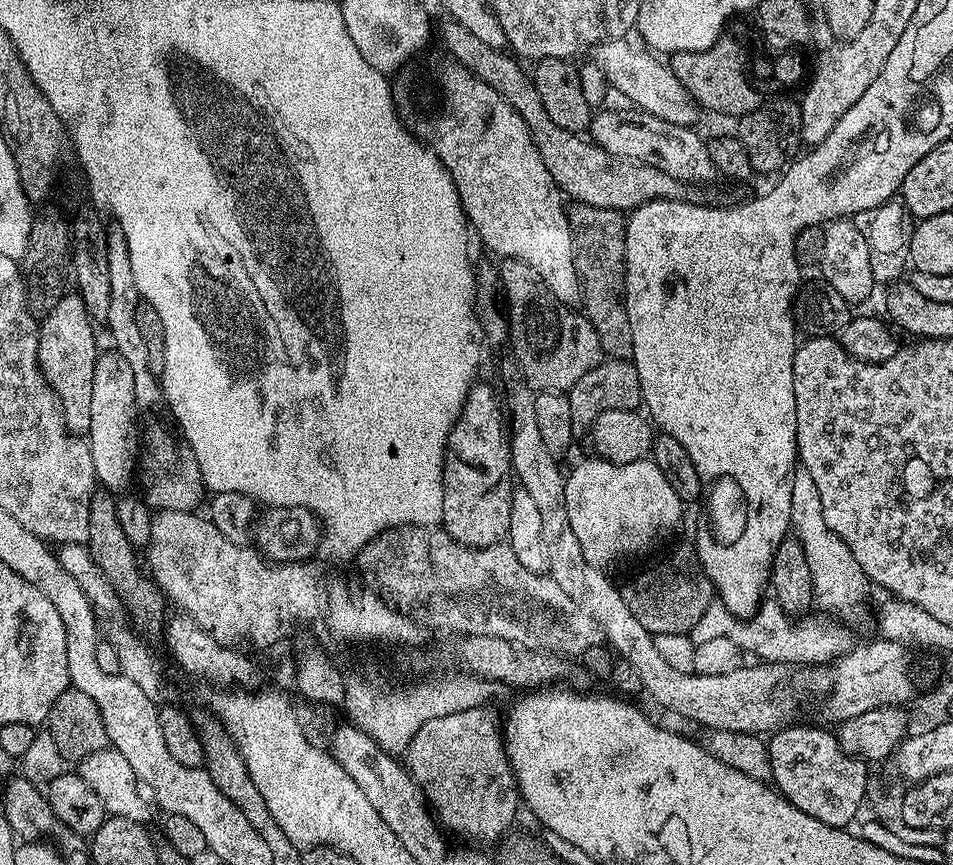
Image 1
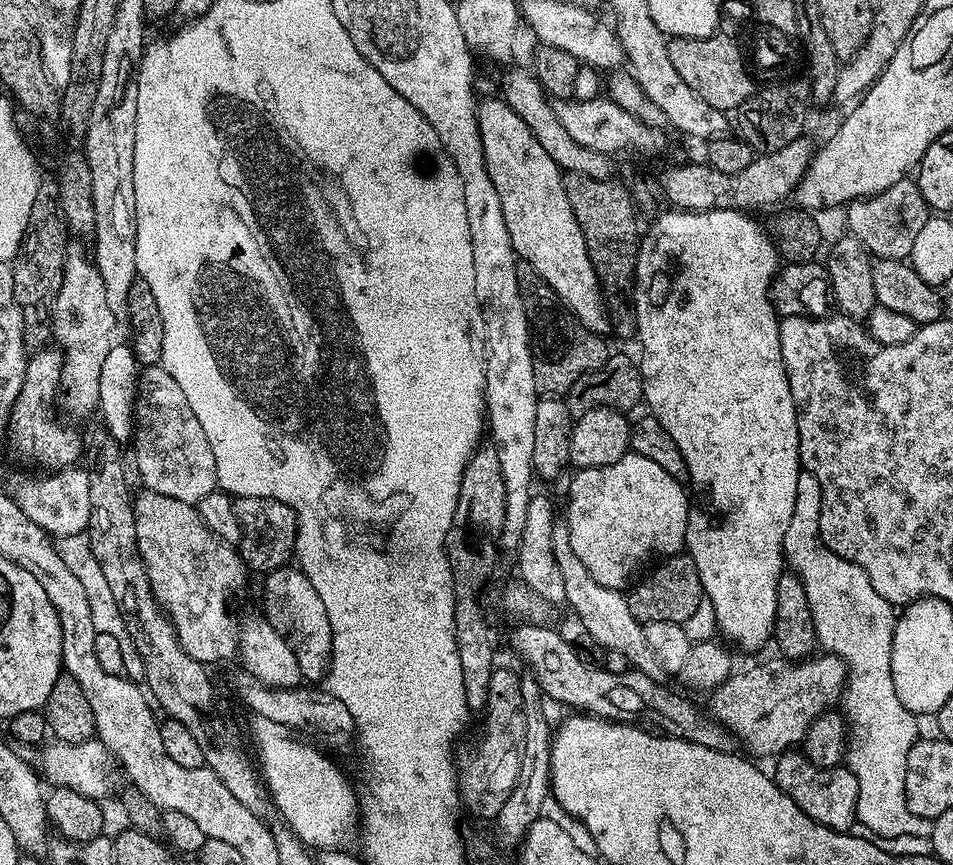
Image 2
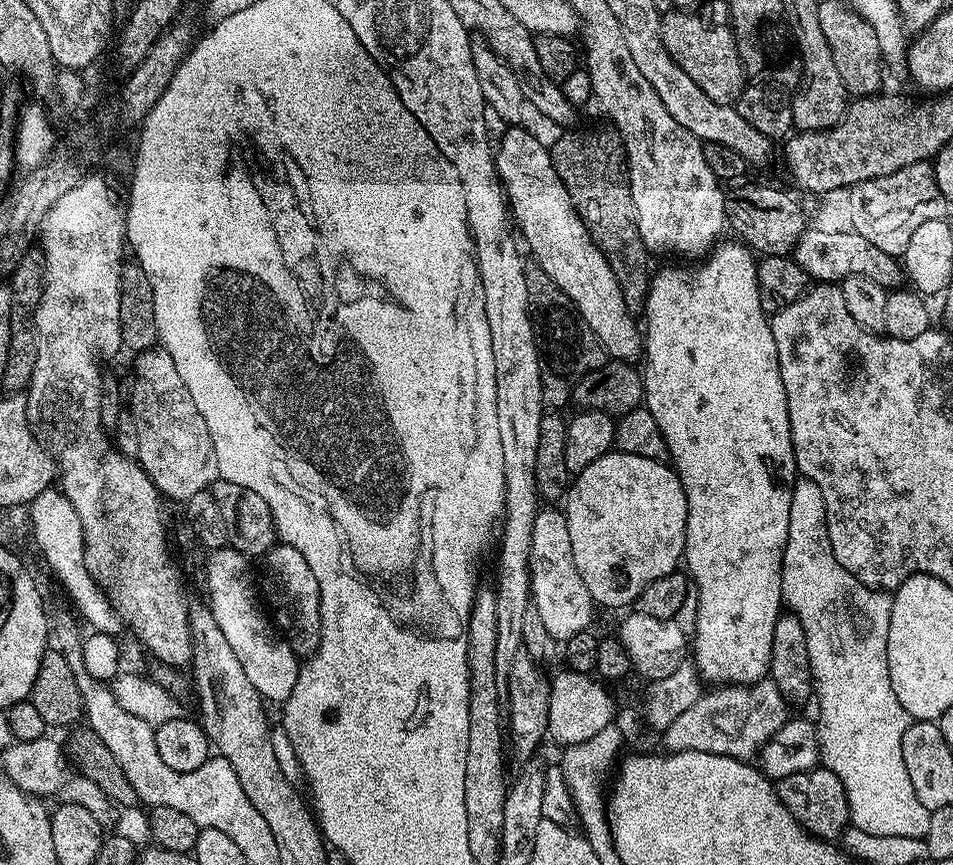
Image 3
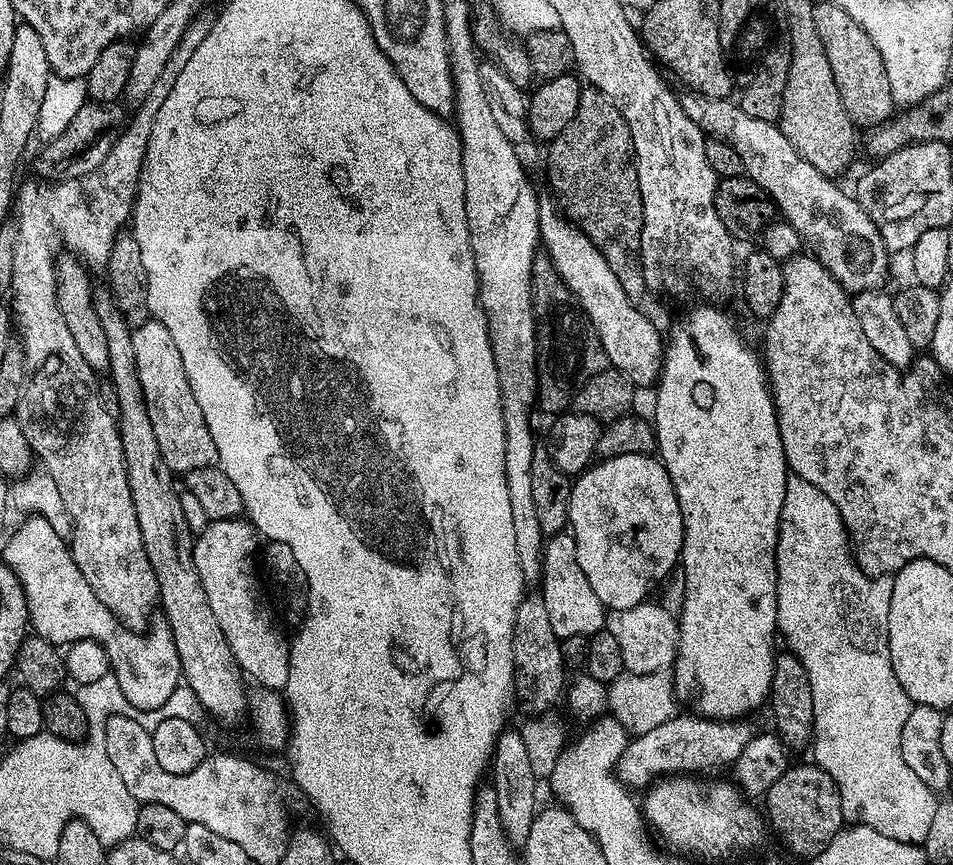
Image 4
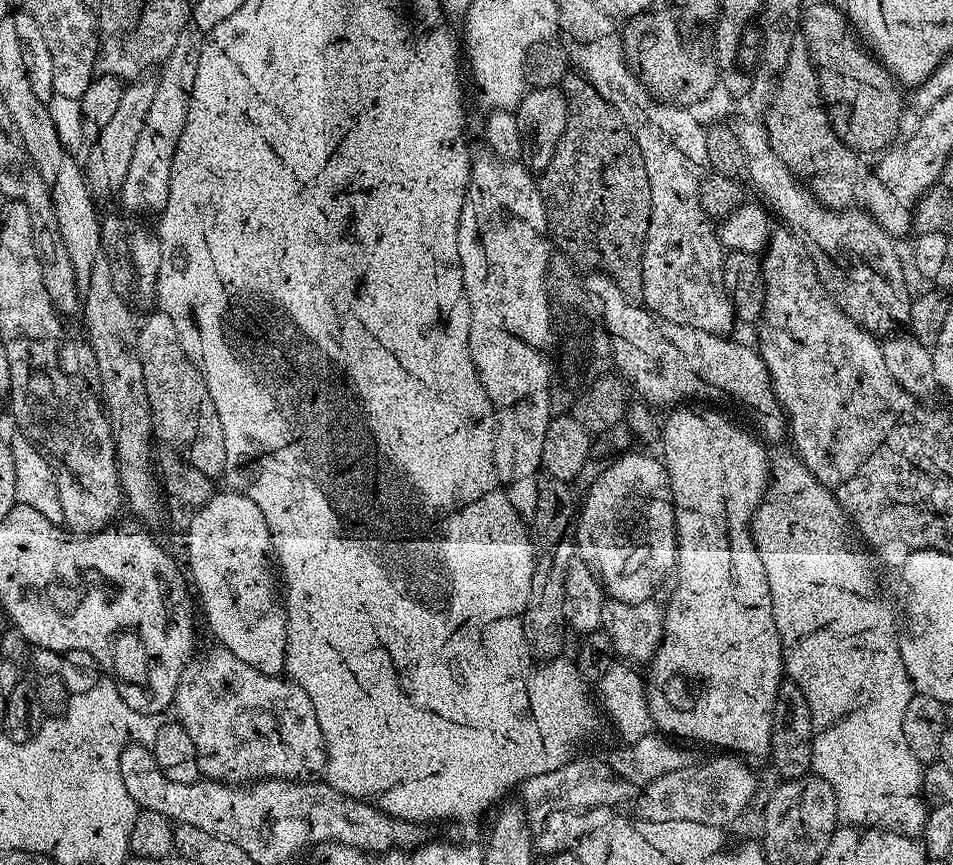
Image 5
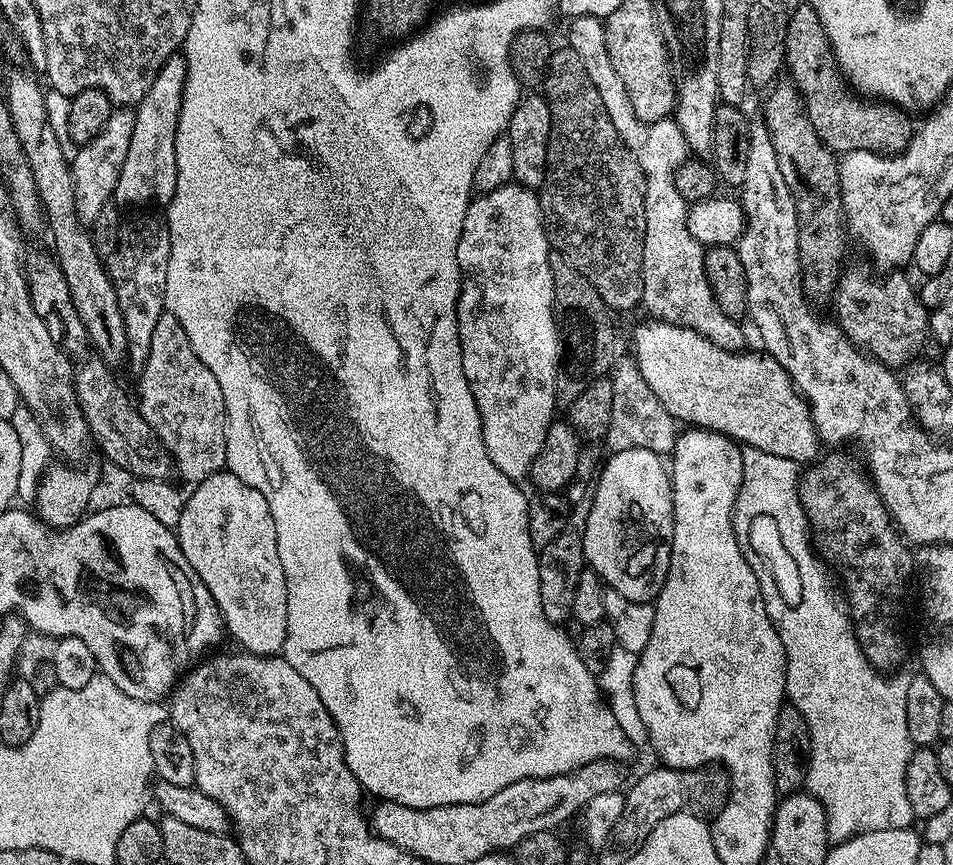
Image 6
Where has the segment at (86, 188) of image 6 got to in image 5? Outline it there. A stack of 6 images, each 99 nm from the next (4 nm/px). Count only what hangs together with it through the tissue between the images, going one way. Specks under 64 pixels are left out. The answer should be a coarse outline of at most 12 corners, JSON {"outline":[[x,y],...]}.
{"outline":[[155,79],[123,85],[95,133],[86,175],[93,193],[119,190],[153,101]]}

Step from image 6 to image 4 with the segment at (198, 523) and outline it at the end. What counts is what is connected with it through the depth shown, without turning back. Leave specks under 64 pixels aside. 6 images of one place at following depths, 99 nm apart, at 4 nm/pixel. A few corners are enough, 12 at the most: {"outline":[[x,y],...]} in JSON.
{"outline":[[247,519],[211,521],[194,566],[241,672],[283,690],[290,640],[260,597]]}

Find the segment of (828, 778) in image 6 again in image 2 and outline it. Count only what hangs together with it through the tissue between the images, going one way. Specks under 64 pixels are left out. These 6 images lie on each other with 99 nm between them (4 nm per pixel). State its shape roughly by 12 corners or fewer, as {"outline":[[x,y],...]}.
{"outline":[[802,474],[784,557],[819,647],[848,670],[846,766],[857,821],[931,837],[906,806],[920,732],[894,693],[897,611],[822,542]]}

